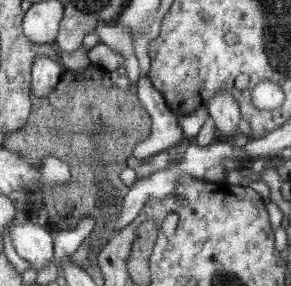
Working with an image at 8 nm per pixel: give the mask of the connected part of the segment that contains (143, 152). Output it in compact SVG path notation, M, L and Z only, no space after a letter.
M139 76L137 80L137 98L141 100L141 106L151 116L151 134L147 140L139 142L133 148L133 158L137 160L149 160L157 156L159 152L175 152L183 140L183 130L179 130L179 118L169 110L165 104L165 98L161 92L155 90L149 76Z

